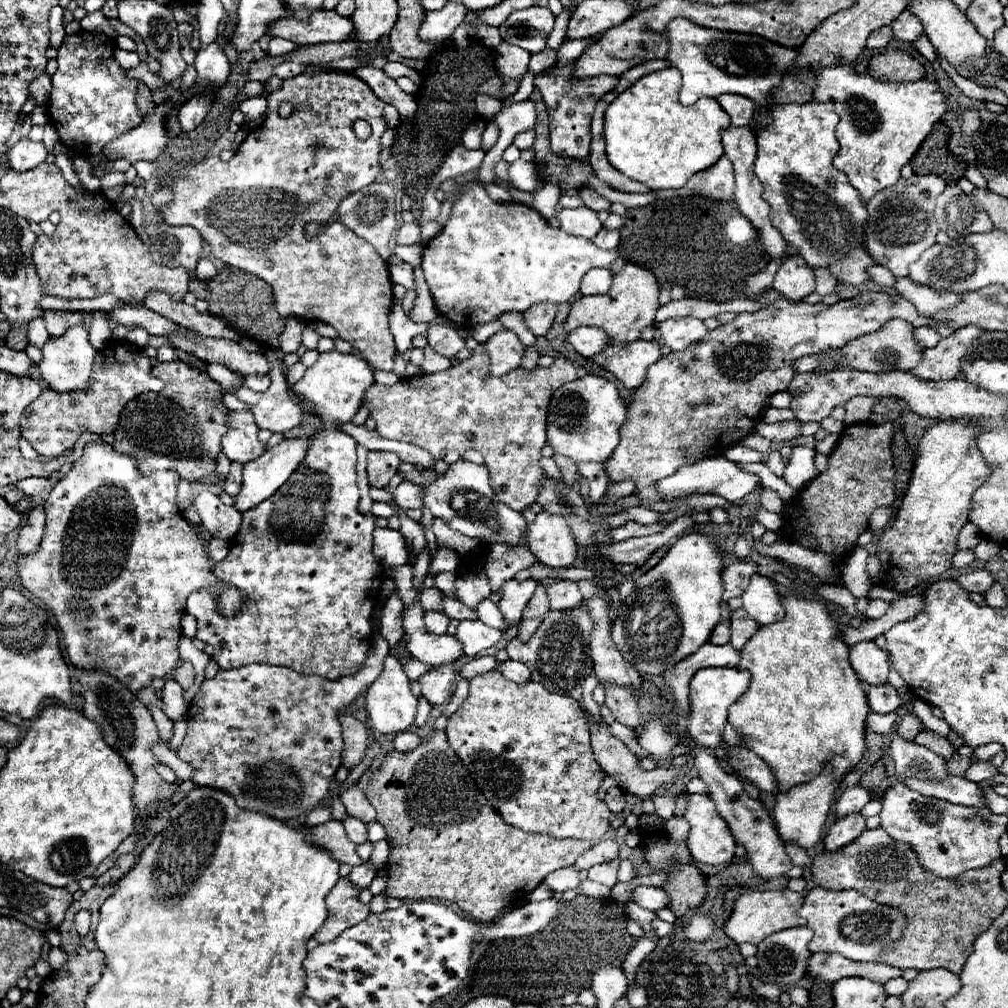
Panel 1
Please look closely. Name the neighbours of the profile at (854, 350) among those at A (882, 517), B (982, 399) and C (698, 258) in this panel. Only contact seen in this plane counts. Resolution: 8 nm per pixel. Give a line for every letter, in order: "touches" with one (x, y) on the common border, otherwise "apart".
A: apart
B: touches (862, 370)
C: apart

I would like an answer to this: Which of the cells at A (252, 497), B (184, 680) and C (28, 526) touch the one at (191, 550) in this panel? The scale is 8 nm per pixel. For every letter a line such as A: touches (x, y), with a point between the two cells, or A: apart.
A: apart
B: touches (175, 668)
C: touches (42, 535)

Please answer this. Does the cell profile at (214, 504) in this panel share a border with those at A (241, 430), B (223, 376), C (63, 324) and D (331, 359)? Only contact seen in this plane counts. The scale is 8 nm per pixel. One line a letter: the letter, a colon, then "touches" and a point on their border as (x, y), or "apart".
A: apart
B: apart
C: apart
D: touches (239, 528)

